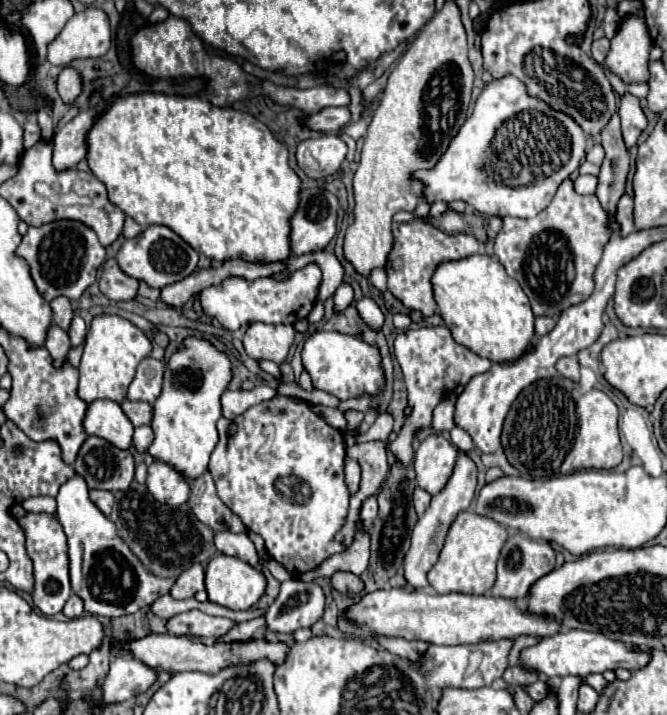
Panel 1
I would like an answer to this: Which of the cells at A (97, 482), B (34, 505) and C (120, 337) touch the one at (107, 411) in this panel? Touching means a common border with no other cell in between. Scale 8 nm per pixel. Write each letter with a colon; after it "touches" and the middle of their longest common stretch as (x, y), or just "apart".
A: touches (108, 442)
B: apart
C: touches (104, 398)

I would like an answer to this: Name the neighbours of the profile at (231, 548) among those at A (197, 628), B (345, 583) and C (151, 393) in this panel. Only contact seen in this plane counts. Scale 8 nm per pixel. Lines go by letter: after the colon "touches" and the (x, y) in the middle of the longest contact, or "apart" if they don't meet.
A: apart
B: apart
C: apart

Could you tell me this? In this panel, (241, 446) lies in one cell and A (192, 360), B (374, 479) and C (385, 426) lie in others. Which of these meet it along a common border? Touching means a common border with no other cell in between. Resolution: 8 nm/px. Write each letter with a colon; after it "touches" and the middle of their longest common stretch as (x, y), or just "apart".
A: touches (216, 444)
B: touches (346, 514)
C: touches (344, 440)

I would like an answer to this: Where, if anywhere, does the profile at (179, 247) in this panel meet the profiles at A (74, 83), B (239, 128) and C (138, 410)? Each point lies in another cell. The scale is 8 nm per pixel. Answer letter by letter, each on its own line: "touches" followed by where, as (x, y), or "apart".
A: apart
B: touches (177, 234)
C: apart

